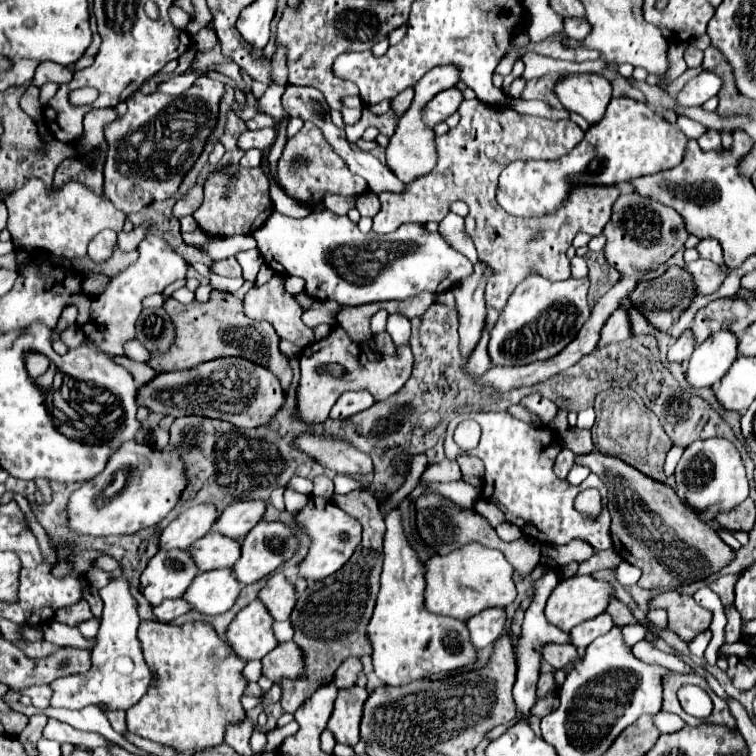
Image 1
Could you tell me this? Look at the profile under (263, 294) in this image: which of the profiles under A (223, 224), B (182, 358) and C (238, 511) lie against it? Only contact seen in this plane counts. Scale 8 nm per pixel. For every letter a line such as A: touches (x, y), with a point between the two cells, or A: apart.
A: apart
B: touches (260, 320)
C: apart

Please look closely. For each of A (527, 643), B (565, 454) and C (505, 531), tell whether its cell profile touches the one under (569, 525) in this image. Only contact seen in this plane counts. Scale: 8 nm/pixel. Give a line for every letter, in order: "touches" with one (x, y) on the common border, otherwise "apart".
A: apart
B: touches (553, 467)
C: touches (513, 524)

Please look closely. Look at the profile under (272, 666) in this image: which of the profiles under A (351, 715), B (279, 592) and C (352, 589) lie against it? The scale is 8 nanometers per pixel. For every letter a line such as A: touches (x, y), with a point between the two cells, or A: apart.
A: apart
B: apart
C: touches (304, 662)

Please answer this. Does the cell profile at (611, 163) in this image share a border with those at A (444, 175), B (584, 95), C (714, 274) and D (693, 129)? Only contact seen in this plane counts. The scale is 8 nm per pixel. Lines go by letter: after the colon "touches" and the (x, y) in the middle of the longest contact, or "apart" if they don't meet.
A: touches (567, 194)
B: touches (604, 113)
C: apart
D: touches (682, 131)

